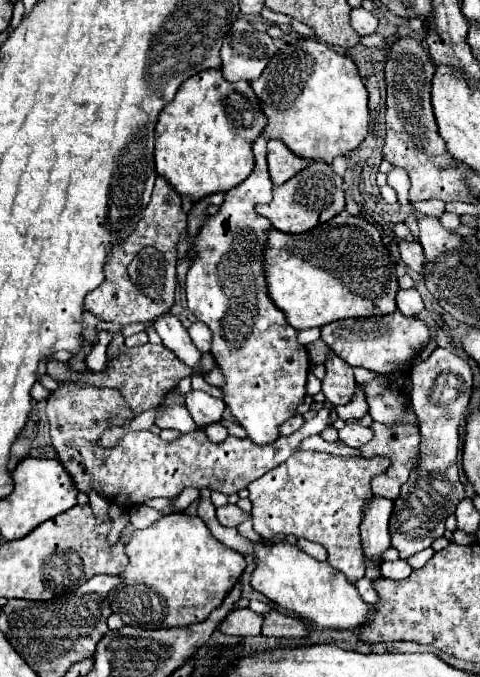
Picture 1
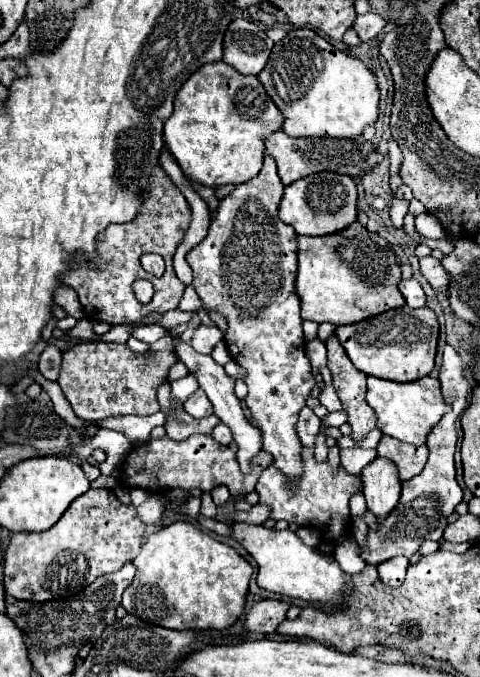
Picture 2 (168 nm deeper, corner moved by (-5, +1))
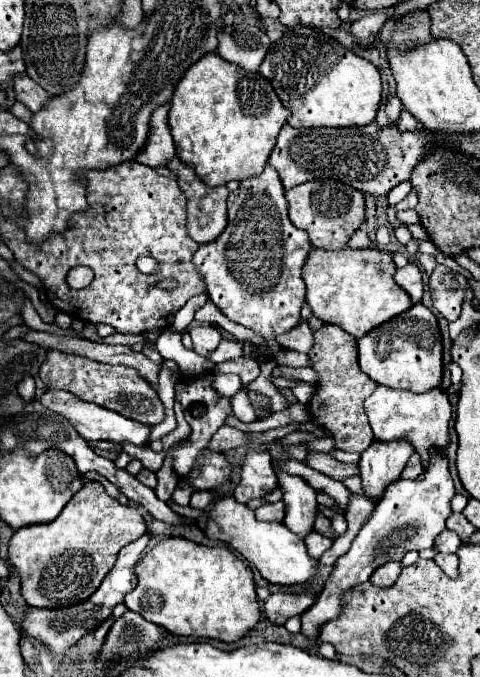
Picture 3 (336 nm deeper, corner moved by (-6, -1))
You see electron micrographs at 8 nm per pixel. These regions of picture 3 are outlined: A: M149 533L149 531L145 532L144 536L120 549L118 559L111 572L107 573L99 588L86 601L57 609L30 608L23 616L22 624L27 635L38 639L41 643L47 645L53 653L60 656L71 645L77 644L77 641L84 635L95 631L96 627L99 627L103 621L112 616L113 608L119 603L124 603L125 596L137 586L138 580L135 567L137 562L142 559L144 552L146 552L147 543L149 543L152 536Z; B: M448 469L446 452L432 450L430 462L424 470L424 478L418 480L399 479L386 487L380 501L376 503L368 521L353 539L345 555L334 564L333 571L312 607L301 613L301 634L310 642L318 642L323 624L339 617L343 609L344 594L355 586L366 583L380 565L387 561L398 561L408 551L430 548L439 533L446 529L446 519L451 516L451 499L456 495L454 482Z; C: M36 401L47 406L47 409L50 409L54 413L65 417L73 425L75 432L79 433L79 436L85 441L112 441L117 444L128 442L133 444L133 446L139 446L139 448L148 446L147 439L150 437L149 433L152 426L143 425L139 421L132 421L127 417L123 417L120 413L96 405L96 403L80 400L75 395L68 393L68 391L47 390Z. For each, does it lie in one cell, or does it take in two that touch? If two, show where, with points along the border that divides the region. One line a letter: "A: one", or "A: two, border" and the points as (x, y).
A: one
B: one
C: one

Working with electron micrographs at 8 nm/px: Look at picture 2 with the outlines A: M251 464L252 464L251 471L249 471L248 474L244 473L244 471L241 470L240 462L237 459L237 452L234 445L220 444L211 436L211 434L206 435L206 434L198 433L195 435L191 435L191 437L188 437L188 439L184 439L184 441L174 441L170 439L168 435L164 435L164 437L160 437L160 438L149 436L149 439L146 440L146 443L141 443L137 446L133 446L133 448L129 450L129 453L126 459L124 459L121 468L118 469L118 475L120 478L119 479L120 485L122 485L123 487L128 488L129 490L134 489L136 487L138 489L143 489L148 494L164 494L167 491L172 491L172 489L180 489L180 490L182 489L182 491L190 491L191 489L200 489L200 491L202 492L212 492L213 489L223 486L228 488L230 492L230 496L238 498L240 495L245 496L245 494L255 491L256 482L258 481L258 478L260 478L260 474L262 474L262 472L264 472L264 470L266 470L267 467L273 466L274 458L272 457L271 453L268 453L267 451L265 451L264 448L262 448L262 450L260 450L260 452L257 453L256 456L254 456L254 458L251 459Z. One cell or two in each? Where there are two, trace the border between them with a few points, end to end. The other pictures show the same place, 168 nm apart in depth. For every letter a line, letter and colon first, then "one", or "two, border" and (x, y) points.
A: one

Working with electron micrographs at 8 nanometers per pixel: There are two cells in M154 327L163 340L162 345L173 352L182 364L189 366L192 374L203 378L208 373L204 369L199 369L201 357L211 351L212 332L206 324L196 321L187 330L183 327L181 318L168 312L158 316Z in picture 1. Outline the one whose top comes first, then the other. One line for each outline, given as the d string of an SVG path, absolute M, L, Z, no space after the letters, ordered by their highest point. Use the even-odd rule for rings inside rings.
M165 313L158 316L158 321L154 324L154 329L161 337L162 345L173 352L182 364L189 366L192 374L203 378L207 371L199 369L199 361L204 353L194 346L189 331L183 327L181 318L177 318L173 313Z
M196 321L188 331L194 346L197 347L200 352L207 353L211 351L212 332L210 332L206 324Z

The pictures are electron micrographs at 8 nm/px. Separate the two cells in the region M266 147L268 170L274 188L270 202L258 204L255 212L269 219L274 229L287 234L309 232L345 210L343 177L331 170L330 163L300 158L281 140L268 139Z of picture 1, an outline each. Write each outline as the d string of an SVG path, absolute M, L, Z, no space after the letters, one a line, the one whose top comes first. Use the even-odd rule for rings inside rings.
M268 139L266 147L269 175L274 186L287 182L294 174L314 163L311 159L294 154L281 140Z
M314 161L311 166L294 174L287 182L274 186L270 202L258 204L255 212L269 219L274 229L287 234L309 232L331 220L346 207L346 197L342 188L343 177L331 169L328 162Z

